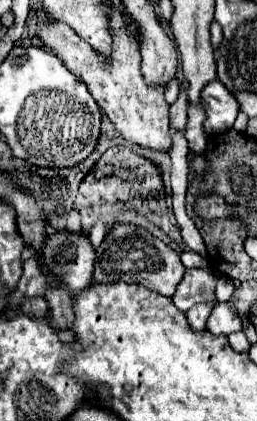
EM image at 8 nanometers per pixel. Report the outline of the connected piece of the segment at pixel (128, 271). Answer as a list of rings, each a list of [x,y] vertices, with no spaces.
[[[116,223],[116,227],[106,235],[104,243],[96,249],[96,269],[94,279],[98,283],[136,283],[156,291],[164,297],[174,297],[178,283],[182,281],[186,267],[180,261],[180,255],[170,249],[160,239],[152,237],[146,229],[134,227],[130,223]]]

